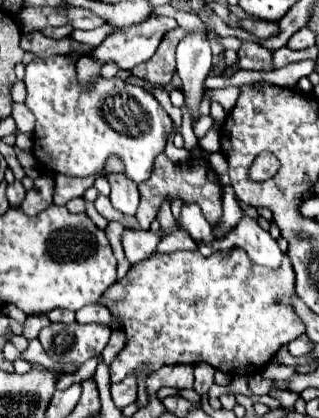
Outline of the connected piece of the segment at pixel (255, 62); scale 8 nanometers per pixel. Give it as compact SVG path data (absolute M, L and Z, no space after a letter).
M243 42L241 50L237 54L241 58L241 68L245 68L245 70L259 70L259 72L273 70L273 52L259 44Z

